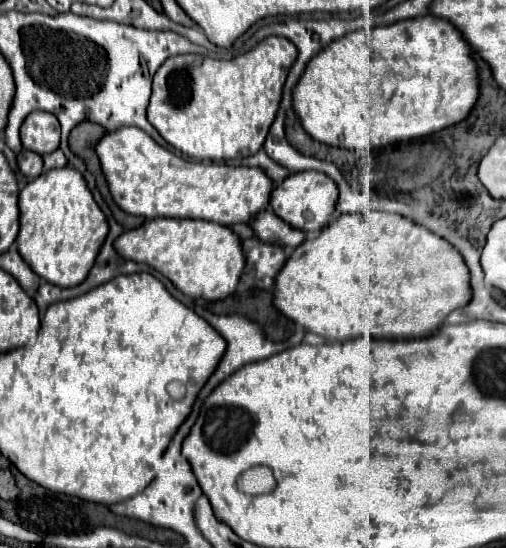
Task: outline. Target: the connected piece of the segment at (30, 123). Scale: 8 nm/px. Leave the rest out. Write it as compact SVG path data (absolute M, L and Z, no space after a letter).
M31 112L21 126L23 148L37 154L51 154L59 148L61 126L59 120L49 112Z

